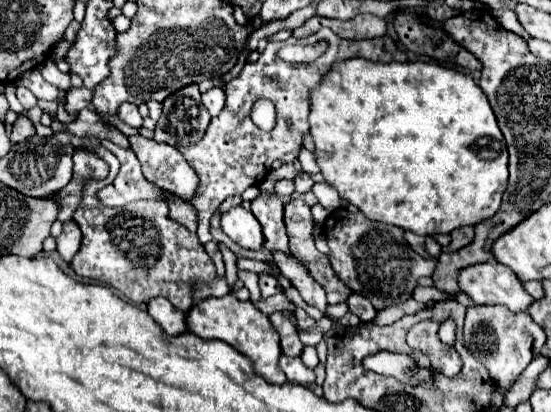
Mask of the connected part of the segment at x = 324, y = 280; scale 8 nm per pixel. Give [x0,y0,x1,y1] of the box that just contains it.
[283,200,351,302]

